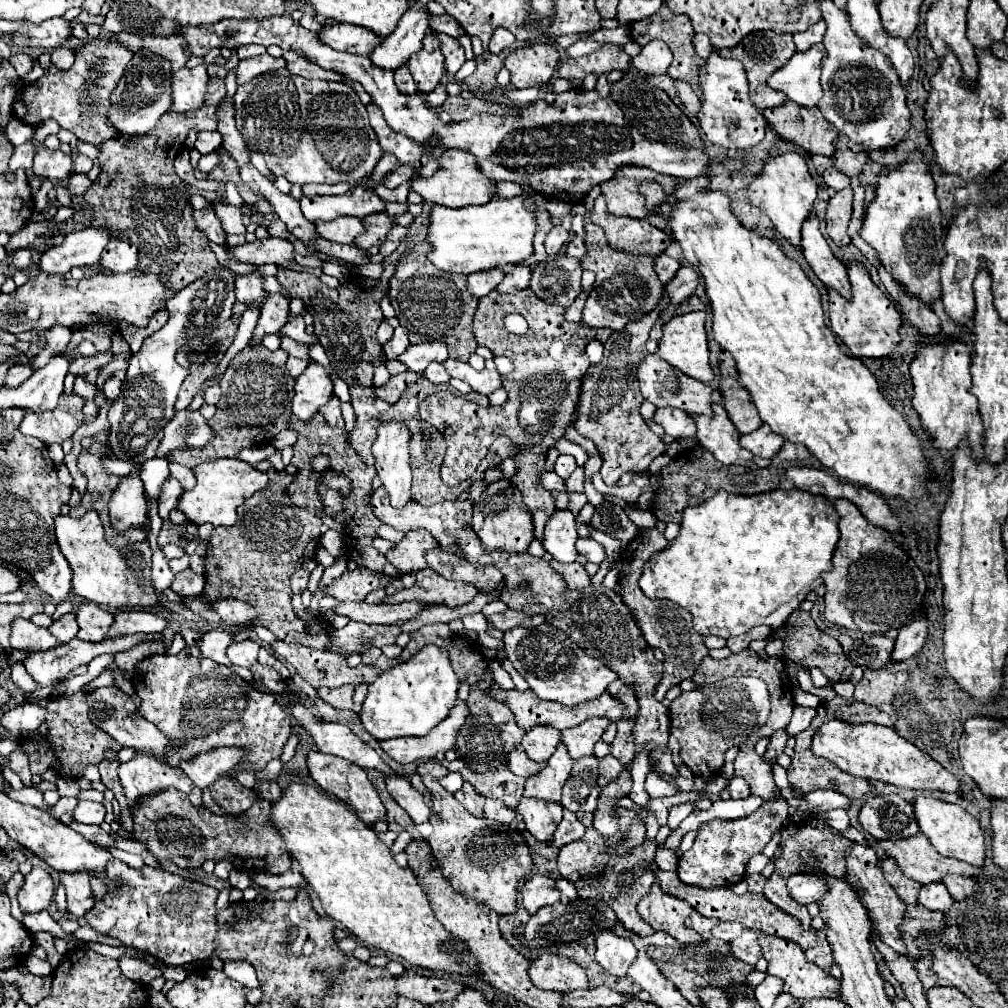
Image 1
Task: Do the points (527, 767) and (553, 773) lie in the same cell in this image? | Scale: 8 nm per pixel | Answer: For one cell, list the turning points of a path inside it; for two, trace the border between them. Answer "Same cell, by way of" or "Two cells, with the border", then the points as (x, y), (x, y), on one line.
Two cells, with the border (526, 780), (529, 777), (532, 777), (535, 773), (541, 771), (541, 769), (544, 769), (545, 763)

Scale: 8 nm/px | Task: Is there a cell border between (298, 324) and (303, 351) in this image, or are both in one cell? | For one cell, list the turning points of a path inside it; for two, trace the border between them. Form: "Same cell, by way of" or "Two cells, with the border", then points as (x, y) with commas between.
Two cells, with the border (281, 336), (287, 336), (291, 339), (294, 339), (295, 341), (303, 343), (304, 345), (309, 345)

